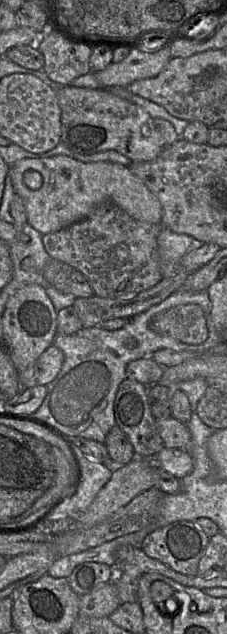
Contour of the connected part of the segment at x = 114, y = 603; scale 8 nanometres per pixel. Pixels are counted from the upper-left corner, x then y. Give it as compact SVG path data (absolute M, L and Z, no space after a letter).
M110 581L79 597L79 615L109 617L120 605L117 588Z

